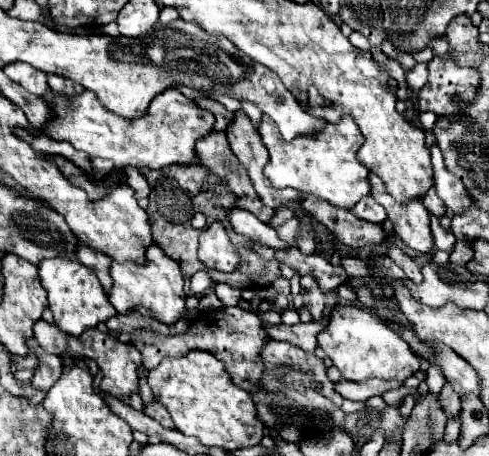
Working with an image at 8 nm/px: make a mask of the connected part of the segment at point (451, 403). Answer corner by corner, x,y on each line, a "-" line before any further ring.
445,383
445,387
441,389
439,397
441,397
441,403
443,403
443,409
445,409
447,417
451,417
451,415
455,415
455,413
461,411
461,397
455,395
451,383

